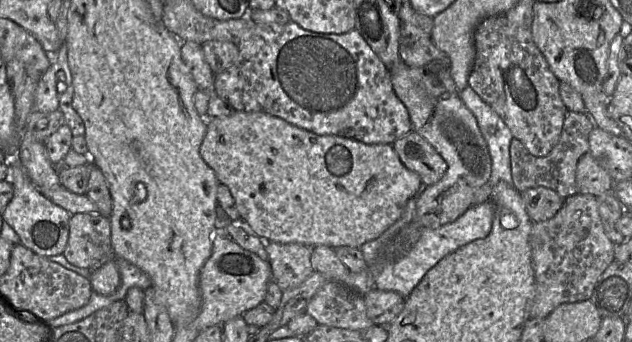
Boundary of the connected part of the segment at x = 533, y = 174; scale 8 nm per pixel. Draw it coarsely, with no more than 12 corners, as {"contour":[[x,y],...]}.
{"contour":[[567,110],[559,141],[544,157],[513,137],[512,185],[579,193],[578,160],[589,152],[588,114]]}

